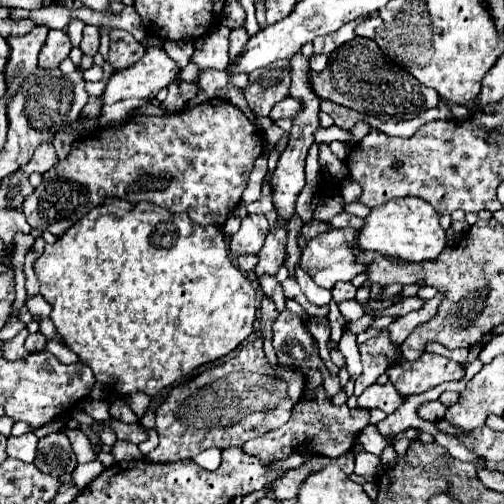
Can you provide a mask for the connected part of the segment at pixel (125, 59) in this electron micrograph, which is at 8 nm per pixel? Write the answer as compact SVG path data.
M111 30L111 50L109 50L109 62L113 64L115 70L127 68L135 64L139 58L143 58L145 48L141 42L133 38L133 34L125 30Z

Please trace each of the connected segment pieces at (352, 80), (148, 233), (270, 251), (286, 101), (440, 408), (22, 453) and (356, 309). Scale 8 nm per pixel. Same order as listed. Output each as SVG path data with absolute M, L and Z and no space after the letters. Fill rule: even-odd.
M353 38L351 42L339 46L335 52L329 54L329 64L327 64L327 70L323 70L321 74L315 74L311 72L311 86L313 90L319 94L319 98L323 100L331 100L331 102L337 102L341 106L347 106L347 108L353 108L357 110L359 114L365 114L365 116L373 116L373 118L379 118L383 122L387 120L411 120L415 114L421 114L429 108L435 108L439 104L439 94L433 90L433 88L427 88L423 86L415 76L411 76L405 68L401 68L399 64L395 64L379 46L375 40L371 38Z
M111 198L111 202L103 202L103 206L95 206L89 214L85 214L67 234L59 236L55 244L46 244L43 256L35 262L35 274L41 284L41 296L53 306L51 310L51 320L57 328L57 332L65 338L65 344L79 356L83 364L87 364L95 378L103 382L105 386L111 386L113 390L121 394L131 394L131 392L145 392L155 396L161 388L181 380L187 376L193 368L213 362L231 350L235 350L251 332L253 332L253 322L257 316L257 306L255 306L255 288L251 286L251 280L245 278L239 268L235 268L229 260L225 238L221 230L215 228L199 228L189 220L187 214L181 218L175 218L169 210L163 210L161 206L151 206L151 202L123 202L121 198Z
M277 222L277 228L269 232L263 248L259 250L259 262L255 266L255 274L257 278L261 278L263 274L275 274L279 270L279 266L283 264L285 258L285 244L287 244L287 230L283 226L283 222Z
M287 96L287 98L283 98L281 102L277 102L277 104L273 106L269 118L271 118L271 120L277 120L277 118L291 118L297 110L301 110L301 102L299 102L299 100L295 102L295 98Z
M433 400L433 402L427 402L427 404L419 406L419 416L425 418L425 420L435 420L437 422L439 418L443 418L445 410L447 408L439 400Z
M27 432L19 438L11 436L9 438L9 444L7 444L7 454L11 458L19 458L23 462L33 462L35 454L37 454L37 436L33 432Z
M357 300L341 302L341 304L339 304L339 310L341 310L341 314L345 316L345 320L347 320L347 322L355 322L355 320L359 320L359 318L365 314Z

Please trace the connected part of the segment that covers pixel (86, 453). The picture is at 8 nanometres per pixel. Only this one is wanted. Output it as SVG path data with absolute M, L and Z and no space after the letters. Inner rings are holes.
M65 432L71 446L73 446L73 452L77 456L77 462L79 464L85 464L85 462L91 462L96 460L96 453L91 450L91 444L89 444L89 438L83 434L83 432Z

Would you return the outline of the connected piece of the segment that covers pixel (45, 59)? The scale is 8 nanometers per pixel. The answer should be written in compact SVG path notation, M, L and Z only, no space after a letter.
M49 30L47 42L39 54L39 68L41 70L55 70L67 58L71 50L69 36L63 30Z

